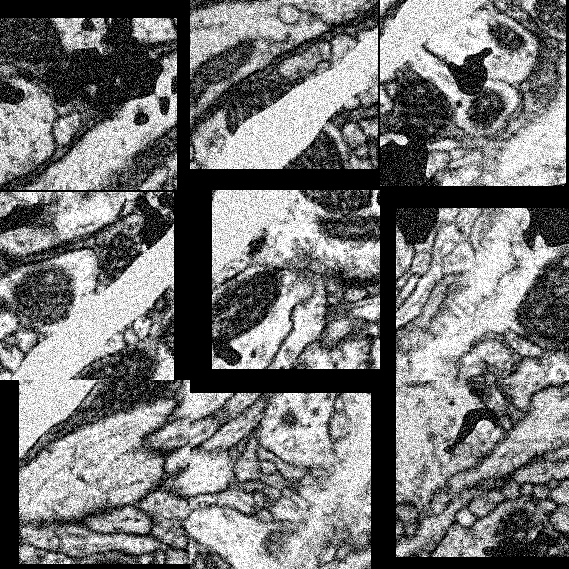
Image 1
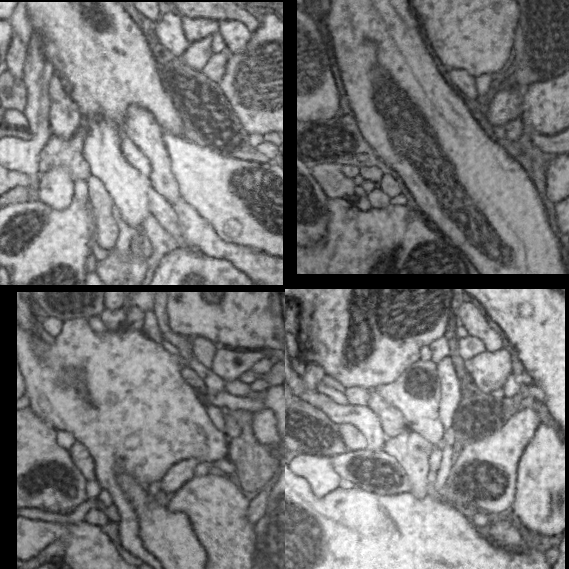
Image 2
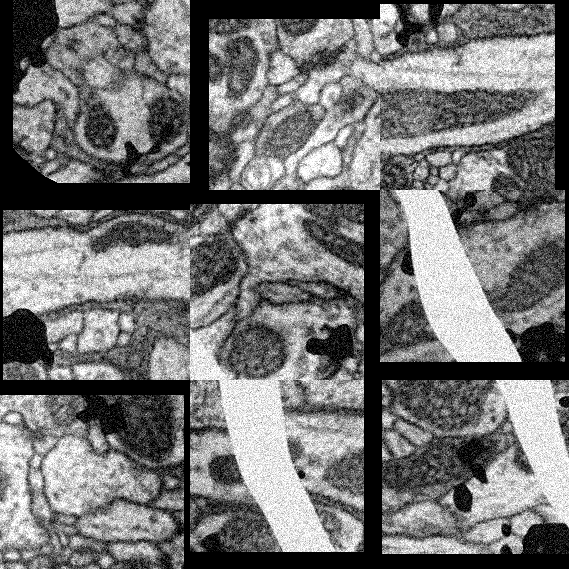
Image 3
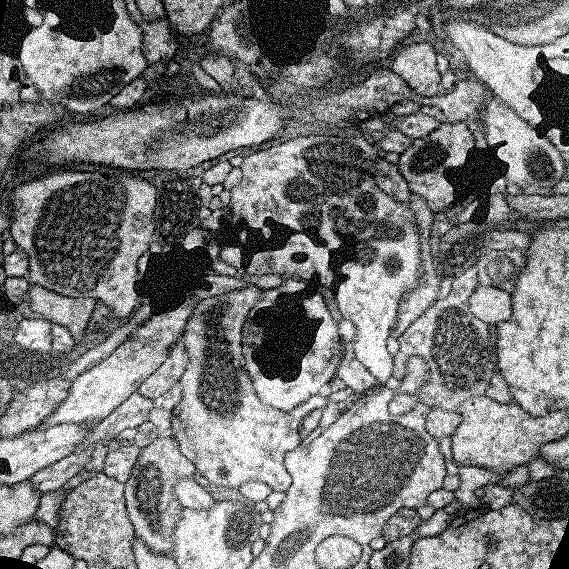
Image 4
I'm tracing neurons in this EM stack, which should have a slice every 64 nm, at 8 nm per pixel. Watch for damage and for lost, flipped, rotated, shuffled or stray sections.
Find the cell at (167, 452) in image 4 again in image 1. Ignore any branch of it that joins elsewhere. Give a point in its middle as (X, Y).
(167, 512)

